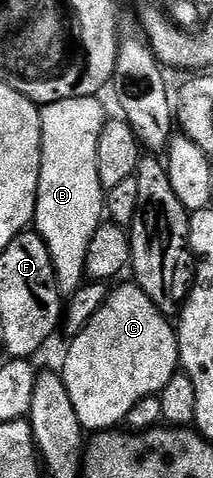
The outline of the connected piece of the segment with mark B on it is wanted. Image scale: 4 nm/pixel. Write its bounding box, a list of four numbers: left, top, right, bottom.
[35,97,107,295]

